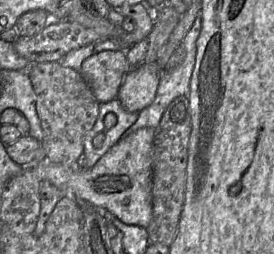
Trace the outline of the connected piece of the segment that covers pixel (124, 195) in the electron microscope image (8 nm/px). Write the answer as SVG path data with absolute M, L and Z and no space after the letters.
M140 128L122 138L113 145L94 167L78 168L76 162L72 166L51 163L48 161L39 162L33 166L36 176L41 181L48 181L69 197L76 201L74 195L86 200L95 207L103 207L115 215L118 219L128 225L136 225L147 228L152 219L152 184L153 184L153 140L155 129Z

